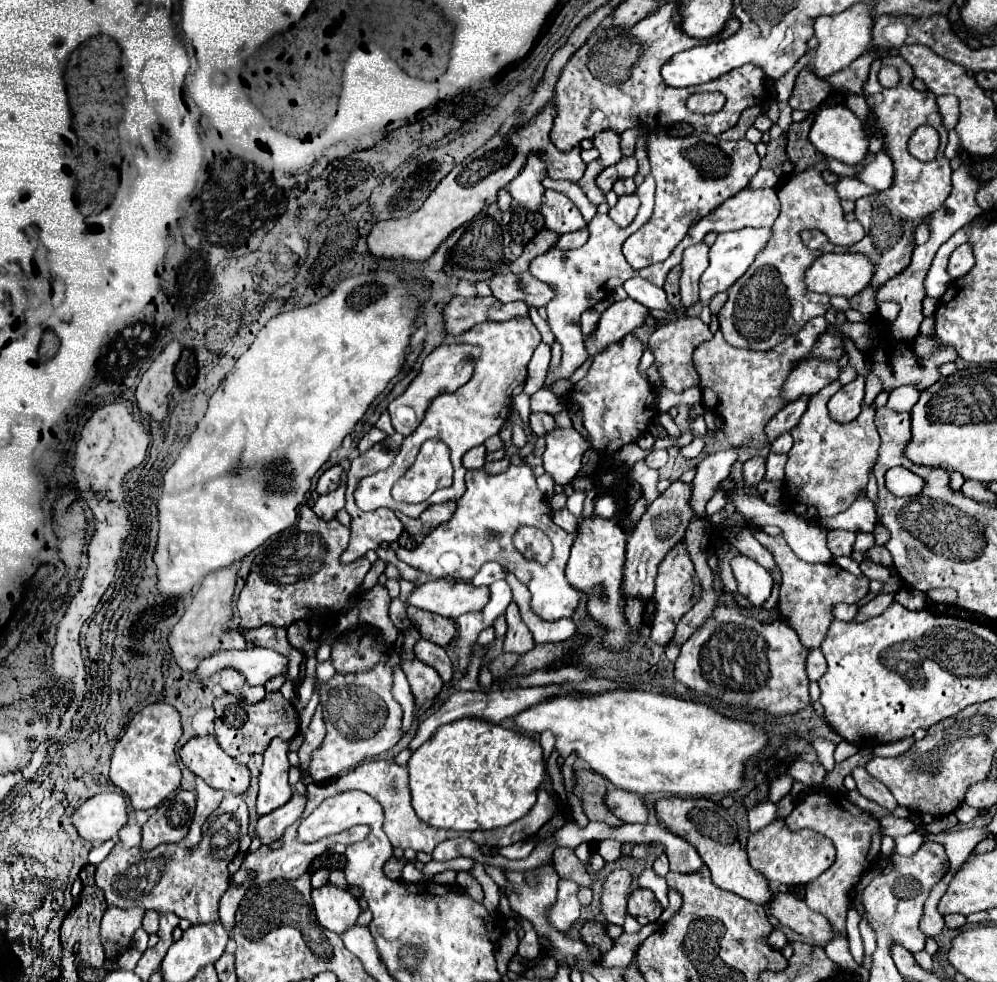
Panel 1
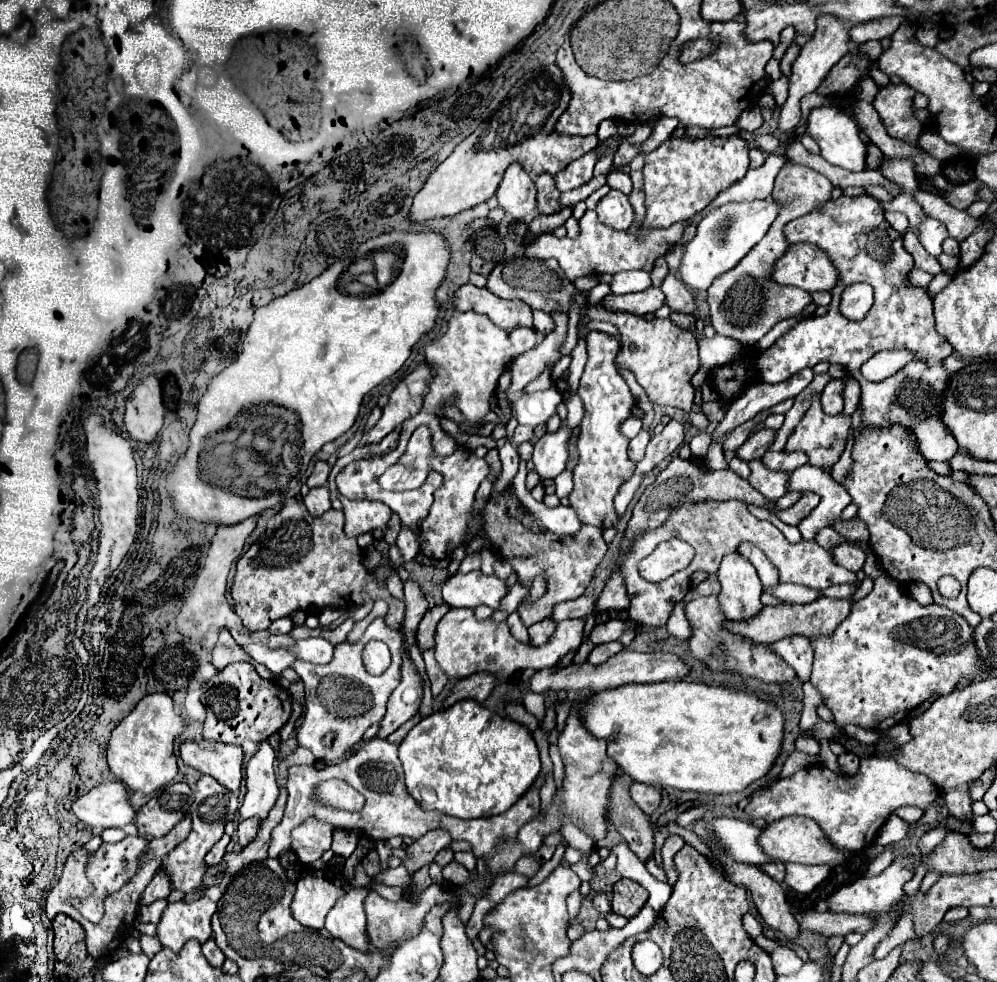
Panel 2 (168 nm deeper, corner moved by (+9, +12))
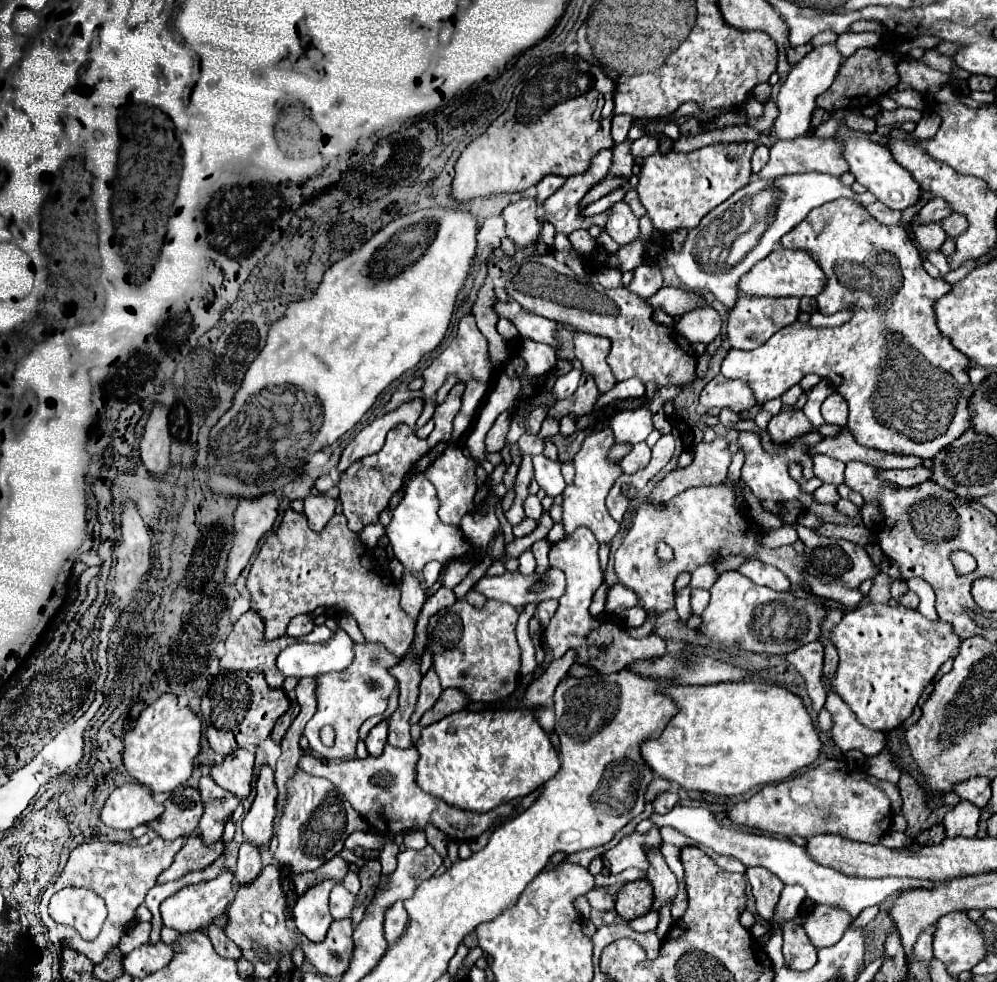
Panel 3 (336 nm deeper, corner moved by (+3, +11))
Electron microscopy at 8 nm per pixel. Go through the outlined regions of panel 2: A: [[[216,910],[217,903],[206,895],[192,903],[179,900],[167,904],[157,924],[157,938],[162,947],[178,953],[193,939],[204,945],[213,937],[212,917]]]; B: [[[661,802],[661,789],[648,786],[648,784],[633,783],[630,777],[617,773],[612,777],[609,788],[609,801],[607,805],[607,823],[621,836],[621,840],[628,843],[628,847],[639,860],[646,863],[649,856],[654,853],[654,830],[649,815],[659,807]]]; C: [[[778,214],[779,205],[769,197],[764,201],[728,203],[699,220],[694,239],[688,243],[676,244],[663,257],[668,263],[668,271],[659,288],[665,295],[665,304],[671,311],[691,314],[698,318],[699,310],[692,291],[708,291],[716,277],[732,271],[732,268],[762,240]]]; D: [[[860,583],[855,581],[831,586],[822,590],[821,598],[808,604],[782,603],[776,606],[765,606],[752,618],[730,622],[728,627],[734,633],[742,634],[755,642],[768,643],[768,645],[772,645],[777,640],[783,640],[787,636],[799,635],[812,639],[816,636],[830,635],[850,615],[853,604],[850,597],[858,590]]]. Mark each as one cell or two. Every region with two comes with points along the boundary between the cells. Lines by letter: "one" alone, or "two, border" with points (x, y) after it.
A: one
B: two, border (633, 783), (628, 788), (629, 795), (648, 815)
C: two, border (687, 243), (679, 265), (678, 276), (692, 290)
D: two, border (822, 597), (836, 598), (849, 598)

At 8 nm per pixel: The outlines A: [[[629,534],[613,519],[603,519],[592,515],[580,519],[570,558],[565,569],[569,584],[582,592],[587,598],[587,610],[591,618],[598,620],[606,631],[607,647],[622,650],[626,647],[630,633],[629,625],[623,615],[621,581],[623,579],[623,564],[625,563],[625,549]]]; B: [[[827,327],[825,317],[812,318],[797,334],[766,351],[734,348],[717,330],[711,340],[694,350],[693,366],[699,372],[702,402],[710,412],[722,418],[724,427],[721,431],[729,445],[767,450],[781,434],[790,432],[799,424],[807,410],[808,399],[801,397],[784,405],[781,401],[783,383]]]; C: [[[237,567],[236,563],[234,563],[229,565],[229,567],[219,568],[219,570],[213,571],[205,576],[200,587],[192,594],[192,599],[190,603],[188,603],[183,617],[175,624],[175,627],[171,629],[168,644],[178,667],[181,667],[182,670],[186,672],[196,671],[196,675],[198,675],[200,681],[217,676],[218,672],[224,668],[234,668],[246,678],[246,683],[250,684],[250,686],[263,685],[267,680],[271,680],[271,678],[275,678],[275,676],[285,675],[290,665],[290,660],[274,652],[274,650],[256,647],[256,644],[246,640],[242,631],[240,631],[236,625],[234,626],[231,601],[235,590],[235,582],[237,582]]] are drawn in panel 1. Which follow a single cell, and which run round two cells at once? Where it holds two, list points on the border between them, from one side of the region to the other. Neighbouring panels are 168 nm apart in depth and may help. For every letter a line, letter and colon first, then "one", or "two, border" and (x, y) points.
A: one
B: two, border (784, 407), (764, 425), (763, 430), (768, 445)
C: two, border (255, 647), (217, 650), (206, 656), (197, 665), (196, 670)

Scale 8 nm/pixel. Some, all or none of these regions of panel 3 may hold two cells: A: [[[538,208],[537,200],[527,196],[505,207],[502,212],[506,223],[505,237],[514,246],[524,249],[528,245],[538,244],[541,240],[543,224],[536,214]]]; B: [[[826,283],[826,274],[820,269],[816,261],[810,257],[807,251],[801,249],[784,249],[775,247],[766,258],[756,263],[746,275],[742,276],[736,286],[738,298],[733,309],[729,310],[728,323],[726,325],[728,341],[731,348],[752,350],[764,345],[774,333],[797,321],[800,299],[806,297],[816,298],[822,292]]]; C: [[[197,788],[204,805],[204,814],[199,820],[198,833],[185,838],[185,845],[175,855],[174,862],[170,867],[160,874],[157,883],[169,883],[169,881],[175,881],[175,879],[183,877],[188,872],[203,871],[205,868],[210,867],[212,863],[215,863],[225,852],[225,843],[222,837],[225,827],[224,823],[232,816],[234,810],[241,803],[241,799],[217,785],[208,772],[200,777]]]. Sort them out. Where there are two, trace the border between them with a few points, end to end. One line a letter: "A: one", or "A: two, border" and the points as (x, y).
A: one
B: two, border (738, 294), (770, 297), (795, 296), (799, 300)
C: two, border (198, 832), (200, 837), (208, 844), (221, 837)

